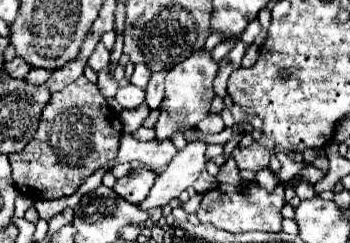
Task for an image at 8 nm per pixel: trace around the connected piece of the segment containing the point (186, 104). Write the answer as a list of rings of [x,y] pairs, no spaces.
[[[205,50],[191,54],[187,60],[183,60],[181,64],[177,64],[175,68],[169,70],[169,74],[165,78],[165,98],[163,98],[163,104],[159,106],[161,116],[153,128],[155,142],[169,140],[171,134],[175,134],[175,132],[193,130],[197,126],[197,122],[201,122],[209,114],[211,100],[215,96],[215,92],[213,92],[215,74],[217,74],[217,62]]]

